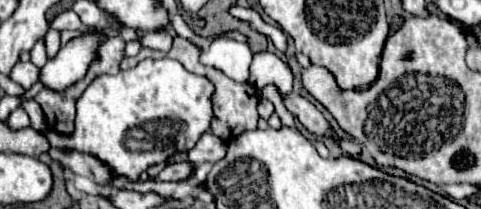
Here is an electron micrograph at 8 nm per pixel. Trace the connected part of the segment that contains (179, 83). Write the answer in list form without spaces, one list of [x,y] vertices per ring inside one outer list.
[[[147,58],[131,70],[93,80],[77,102],[75,130],[71,134],[47,132],[47,138],[51,146],[91,154],[111,166],[115,176],[137,182],[143,170],[177,152],[191,150],[199,136],[209,130],[213,92],[207,78],[187,71],[176,60]]]

